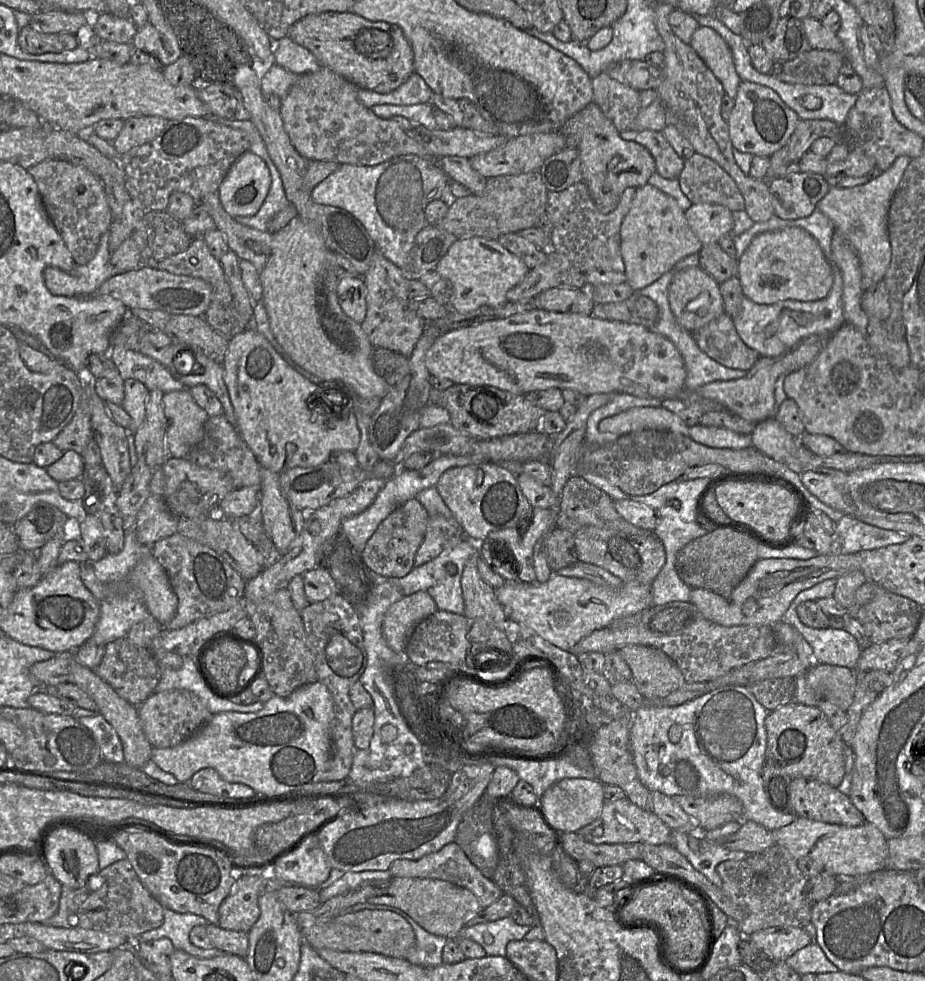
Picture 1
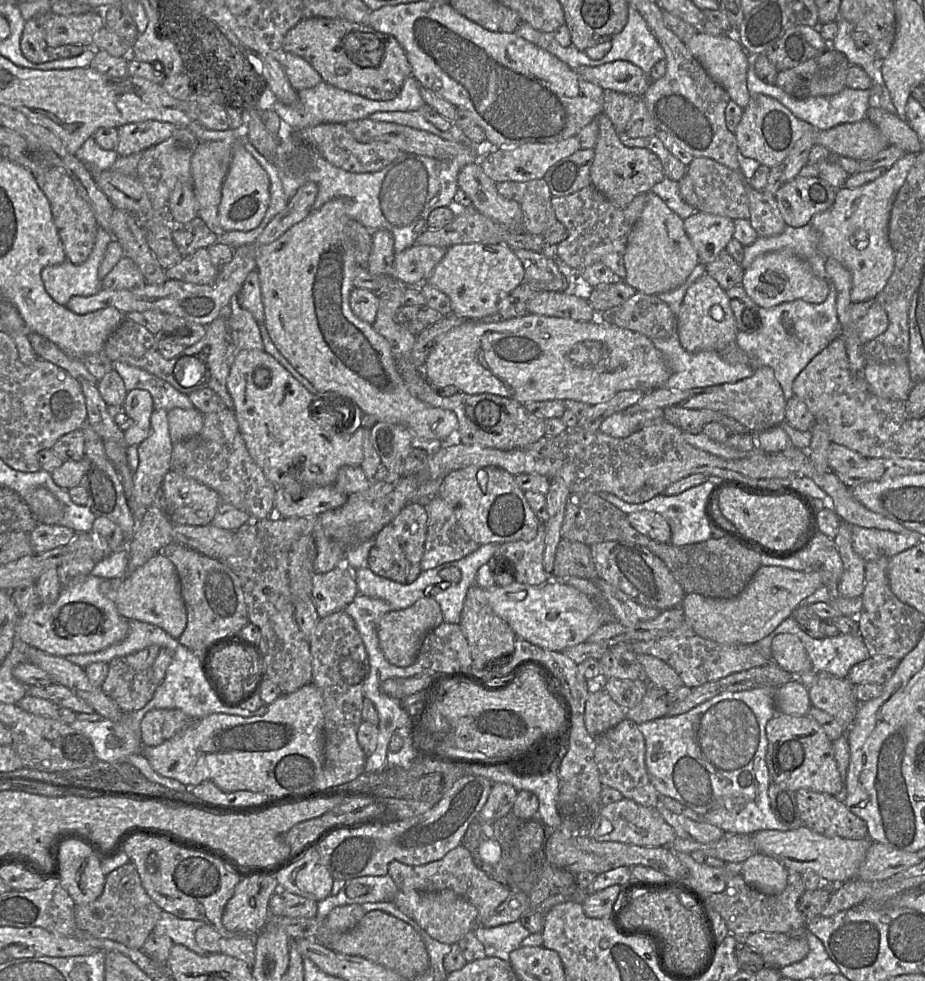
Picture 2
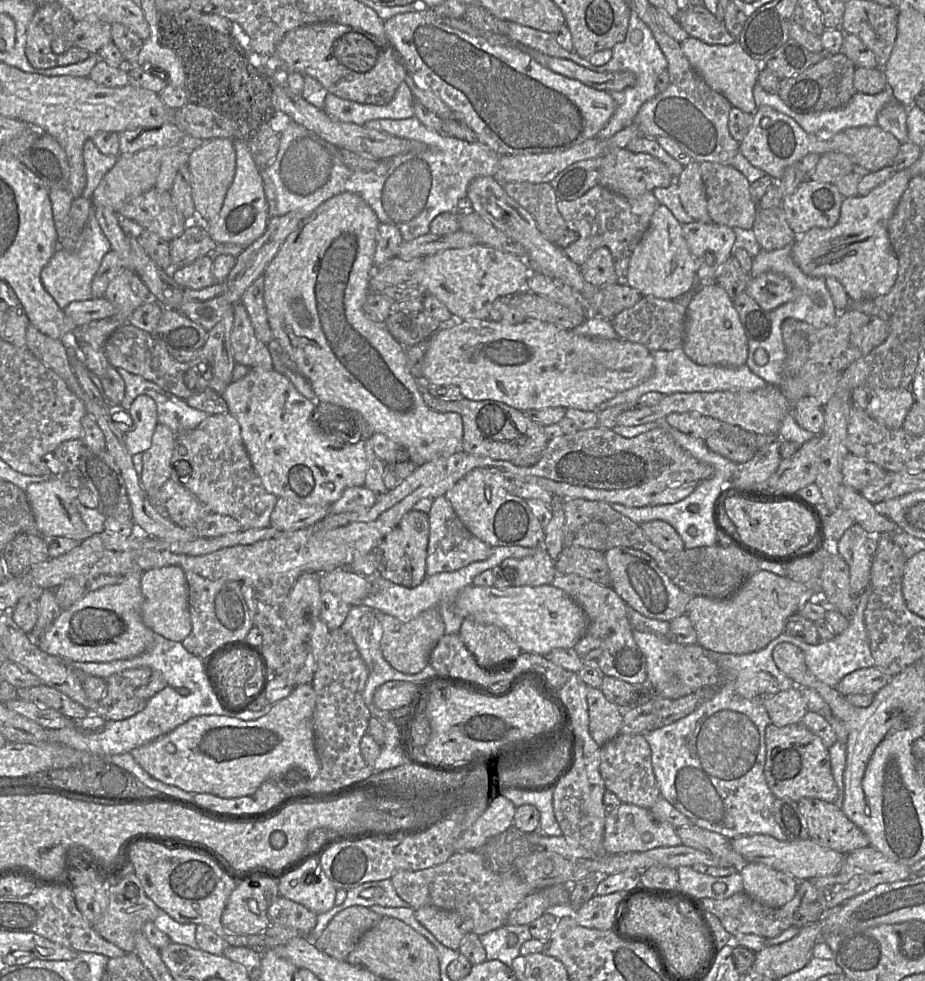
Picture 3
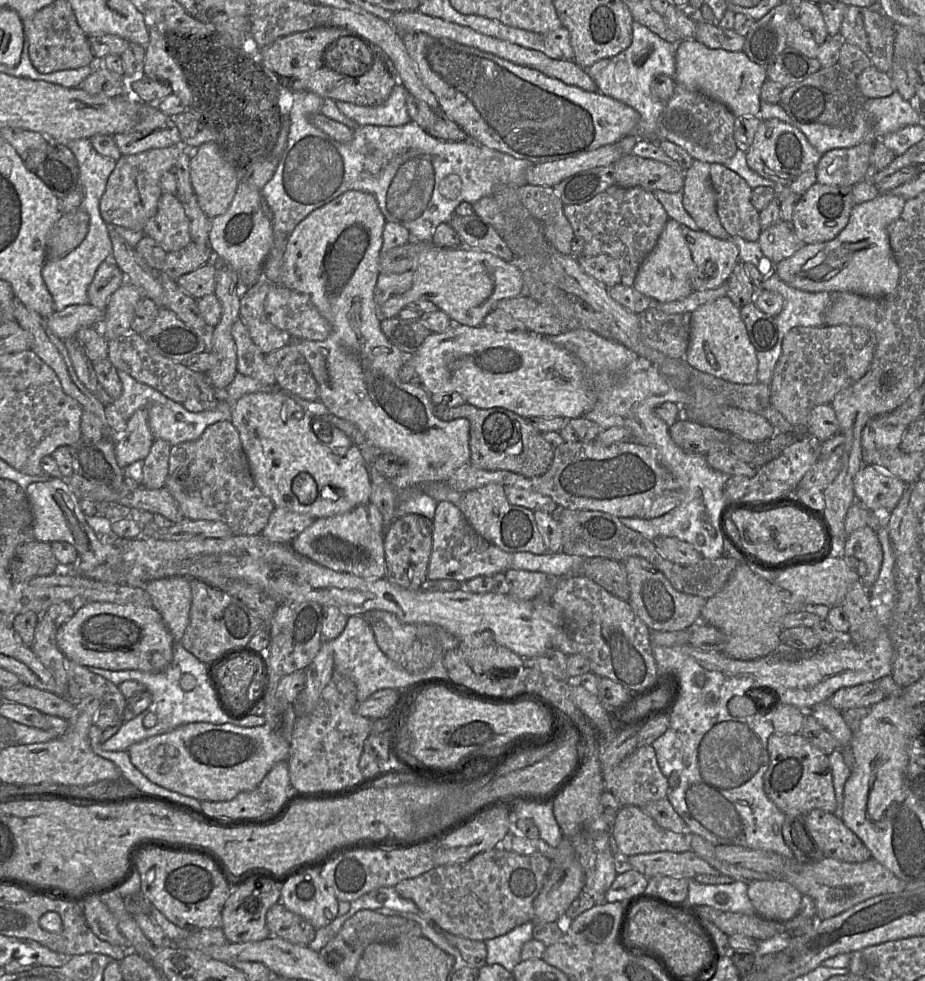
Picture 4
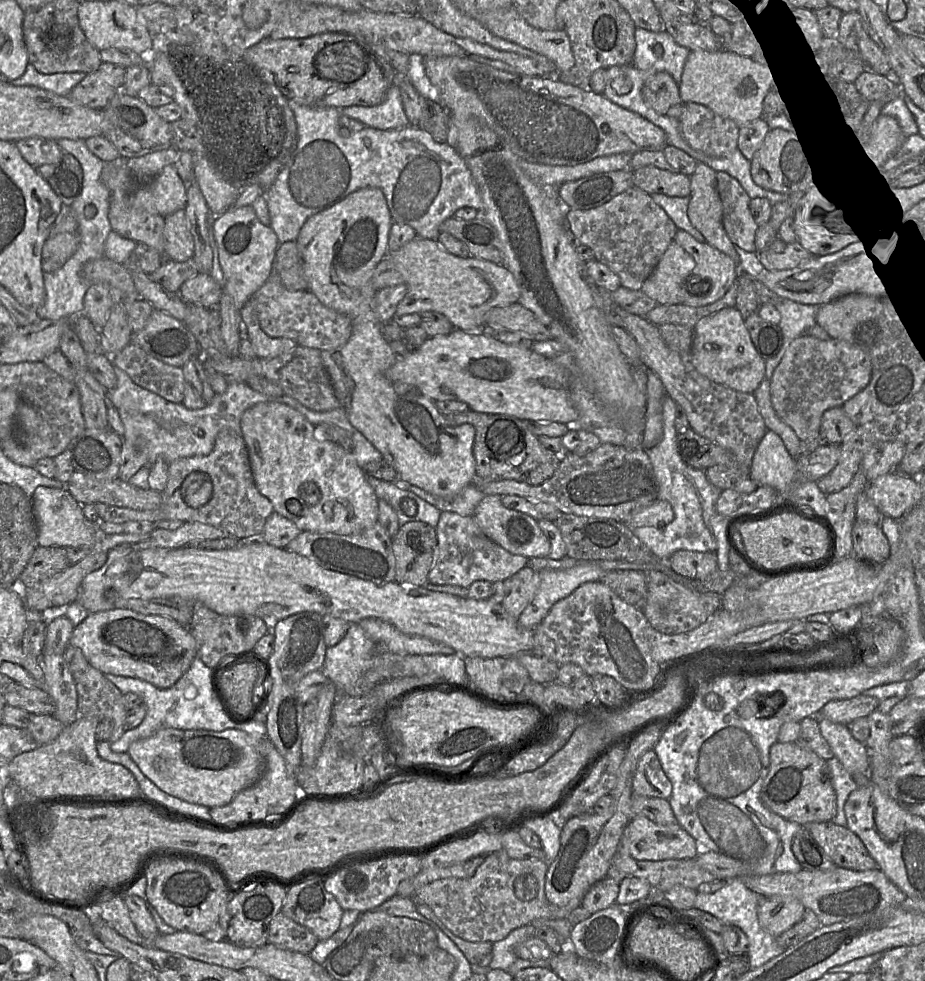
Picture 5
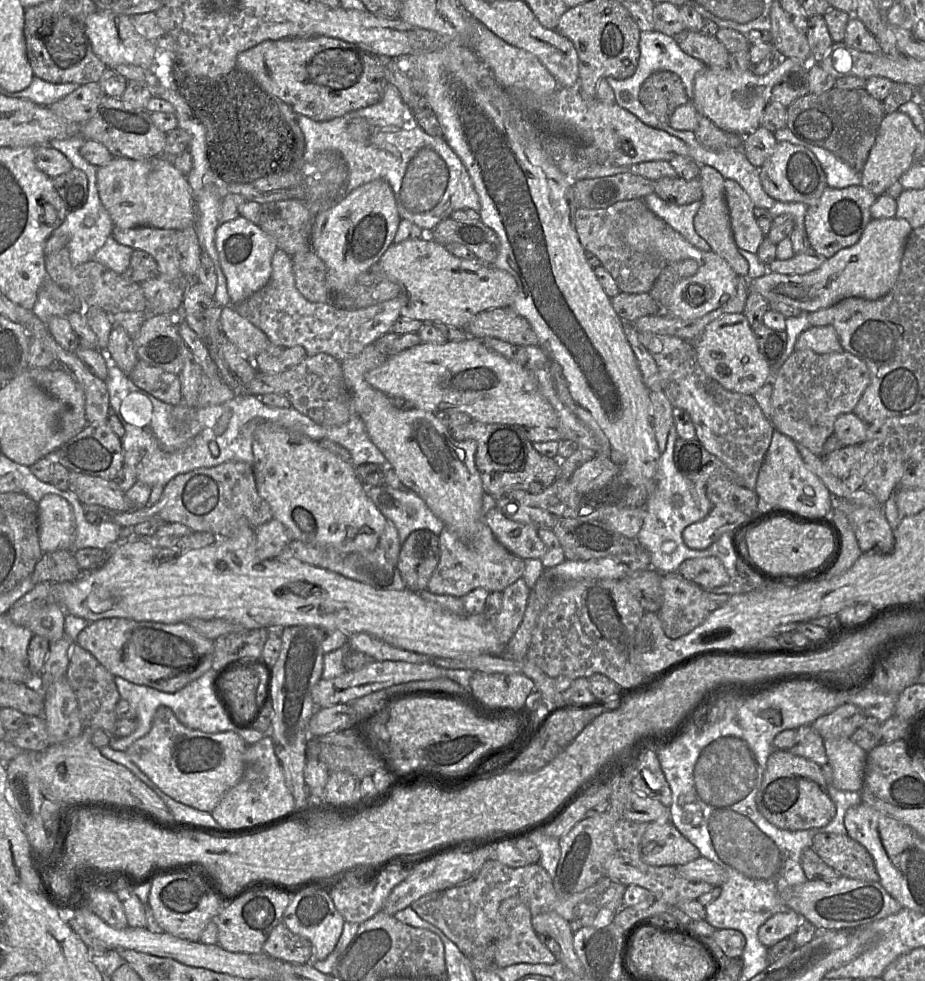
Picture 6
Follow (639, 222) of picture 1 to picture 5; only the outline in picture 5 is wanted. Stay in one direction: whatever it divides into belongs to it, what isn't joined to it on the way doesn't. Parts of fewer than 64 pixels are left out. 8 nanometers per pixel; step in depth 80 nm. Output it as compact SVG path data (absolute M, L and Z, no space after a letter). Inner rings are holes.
M672 241L651 275L645 280L641 291L661 305L682 303L682 286L691 279L689 276L695 268L695 261L680 245Z

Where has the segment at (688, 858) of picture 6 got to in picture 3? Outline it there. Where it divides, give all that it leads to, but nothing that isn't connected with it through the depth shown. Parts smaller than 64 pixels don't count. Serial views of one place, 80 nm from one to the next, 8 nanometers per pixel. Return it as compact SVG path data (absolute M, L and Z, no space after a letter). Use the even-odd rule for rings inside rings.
M621 803L606 815L604 829L604 848L606 853L645 852L660 847L673 847L682 844L676 828L666 822L657 821L650 809L630 803Z

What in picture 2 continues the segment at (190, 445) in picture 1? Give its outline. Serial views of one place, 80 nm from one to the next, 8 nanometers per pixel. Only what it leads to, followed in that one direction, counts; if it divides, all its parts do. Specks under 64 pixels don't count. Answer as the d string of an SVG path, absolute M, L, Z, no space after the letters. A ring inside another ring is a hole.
M173 408L167 412L169 433L172 443L189 439L203 427L204 415L195 408Z

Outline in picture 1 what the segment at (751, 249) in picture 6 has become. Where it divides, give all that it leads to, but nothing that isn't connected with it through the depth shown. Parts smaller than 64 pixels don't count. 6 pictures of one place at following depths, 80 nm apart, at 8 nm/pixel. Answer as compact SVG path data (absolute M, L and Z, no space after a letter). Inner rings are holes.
M698 153L684 160L678 176L680 188L692 204L709 203L726 207L731 212L745 210L745 201L732 177L715 161Z

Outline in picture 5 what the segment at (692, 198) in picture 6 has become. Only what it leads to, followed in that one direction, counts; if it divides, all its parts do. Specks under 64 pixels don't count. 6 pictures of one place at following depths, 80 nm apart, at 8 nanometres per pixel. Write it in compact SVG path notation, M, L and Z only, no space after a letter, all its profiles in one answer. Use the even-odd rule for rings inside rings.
M644 166L631 171L633 188L649 195L663 194L669 197L689 197L690 177L654 166Z

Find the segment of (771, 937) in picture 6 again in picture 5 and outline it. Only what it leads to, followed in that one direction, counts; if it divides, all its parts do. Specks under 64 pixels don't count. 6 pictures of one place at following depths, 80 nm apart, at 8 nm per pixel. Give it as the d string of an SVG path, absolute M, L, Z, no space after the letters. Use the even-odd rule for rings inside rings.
M761 897L759 923L764 931L777 938L801 920L804 910L801 902L791 897Z

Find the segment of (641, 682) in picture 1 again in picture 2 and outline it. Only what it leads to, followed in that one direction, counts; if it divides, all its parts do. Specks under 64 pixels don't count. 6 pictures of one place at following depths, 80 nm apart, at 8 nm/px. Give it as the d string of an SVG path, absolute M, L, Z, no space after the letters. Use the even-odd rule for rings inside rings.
M637 654L637 657L644 671L644 680L650 686L676 690L684 685L677 672L664 661L649 654Z

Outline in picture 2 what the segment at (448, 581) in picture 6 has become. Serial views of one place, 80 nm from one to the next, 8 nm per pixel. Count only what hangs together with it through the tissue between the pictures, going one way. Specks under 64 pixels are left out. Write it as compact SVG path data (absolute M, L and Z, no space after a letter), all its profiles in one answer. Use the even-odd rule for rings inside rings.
M433 496L425 510L428 521L422 571L460 560L478 549L480 545L467 535L440 496Z

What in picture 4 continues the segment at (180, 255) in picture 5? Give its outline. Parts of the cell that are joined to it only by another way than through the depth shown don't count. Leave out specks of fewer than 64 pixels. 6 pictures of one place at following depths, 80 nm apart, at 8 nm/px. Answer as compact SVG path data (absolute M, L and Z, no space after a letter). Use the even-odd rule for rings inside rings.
M162 193L157 211L146 222L143 233L153 238L167 254L185 248L192 242L185 205L176 195Z

